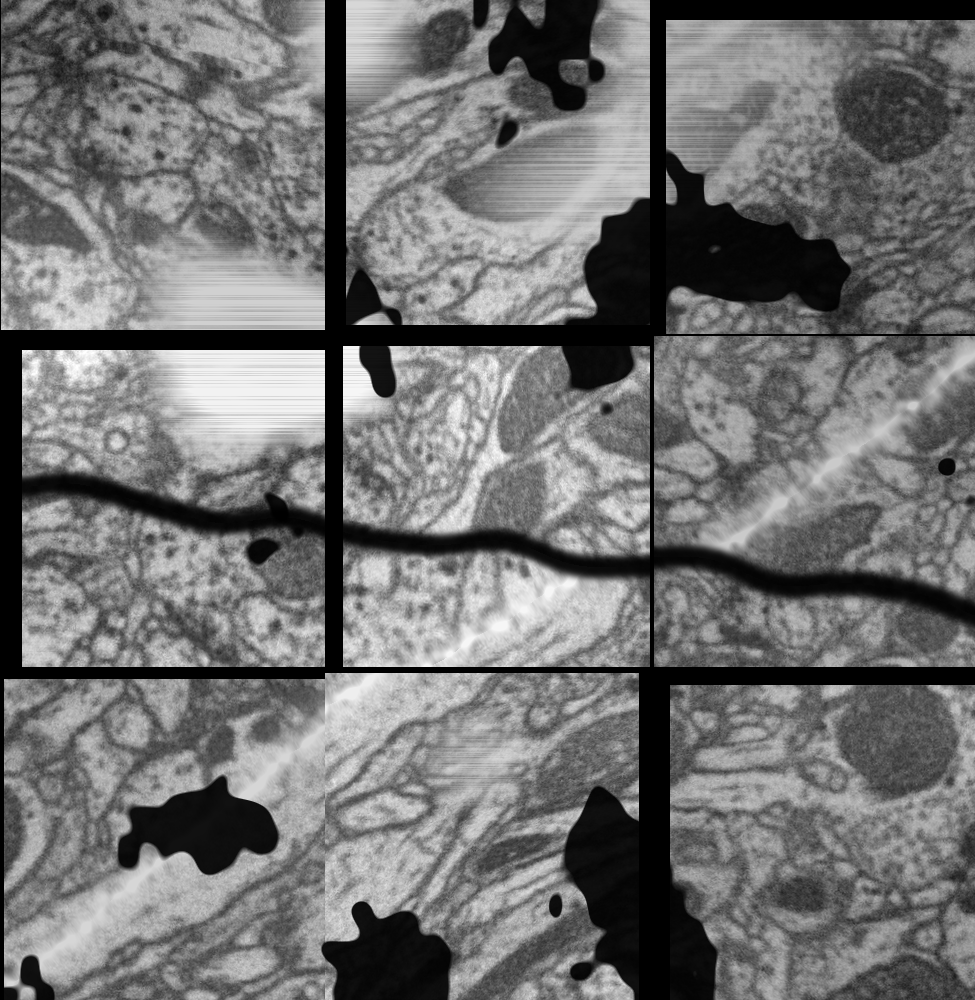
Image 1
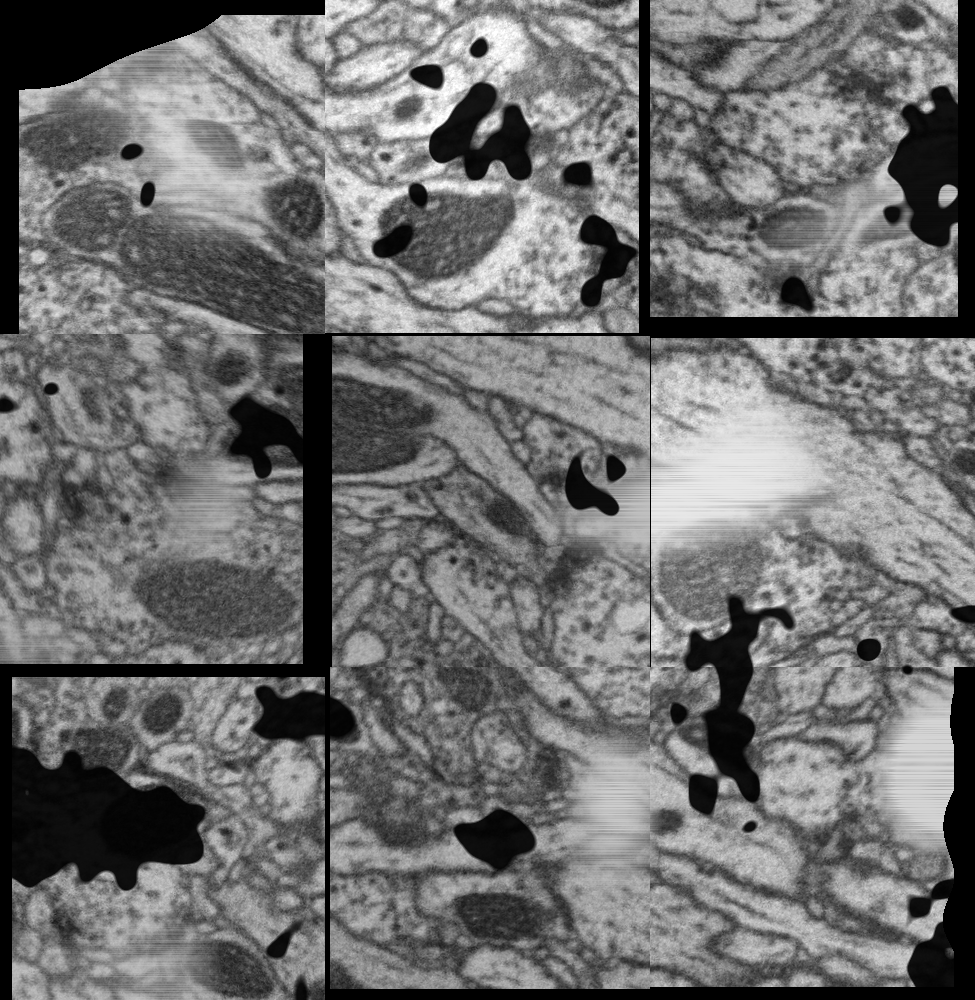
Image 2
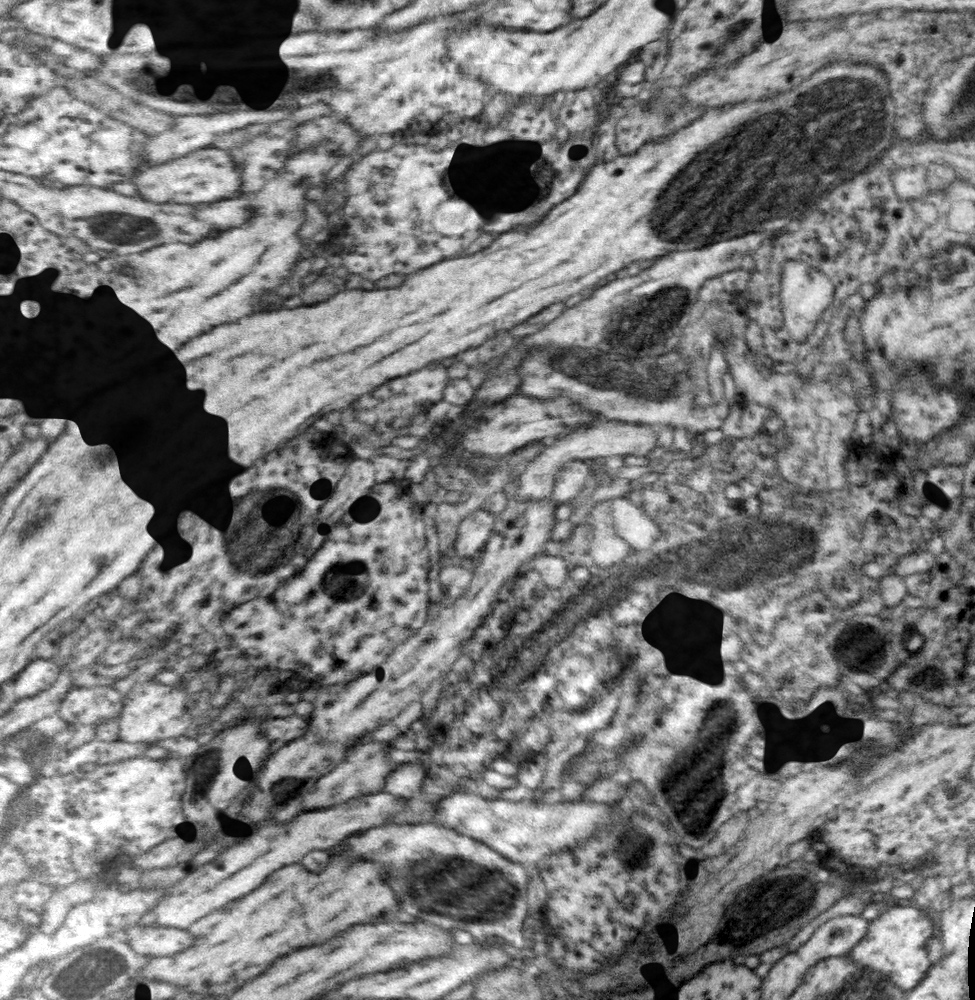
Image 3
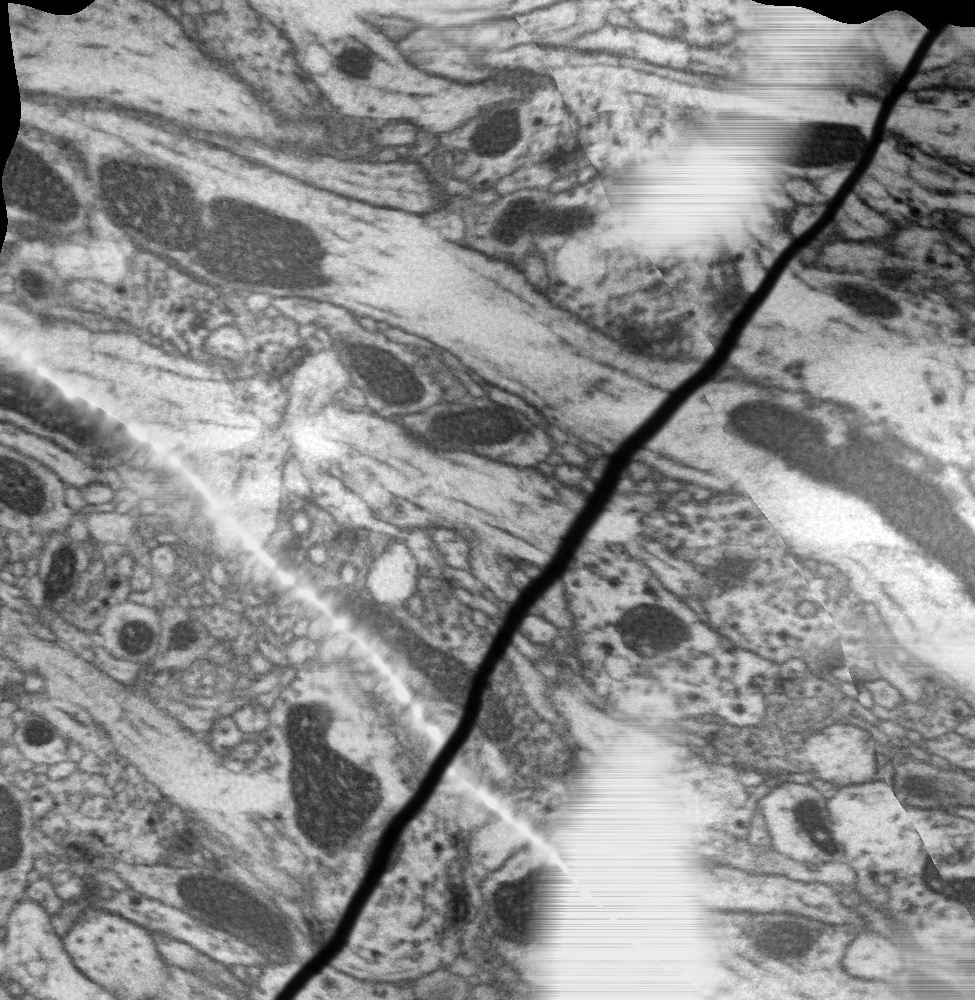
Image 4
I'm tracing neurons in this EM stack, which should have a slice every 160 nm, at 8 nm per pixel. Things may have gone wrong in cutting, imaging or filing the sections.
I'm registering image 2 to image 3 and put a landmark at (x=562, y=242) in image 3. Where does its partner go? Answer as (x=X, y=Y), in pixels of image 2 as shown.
(x=405, y=307)

